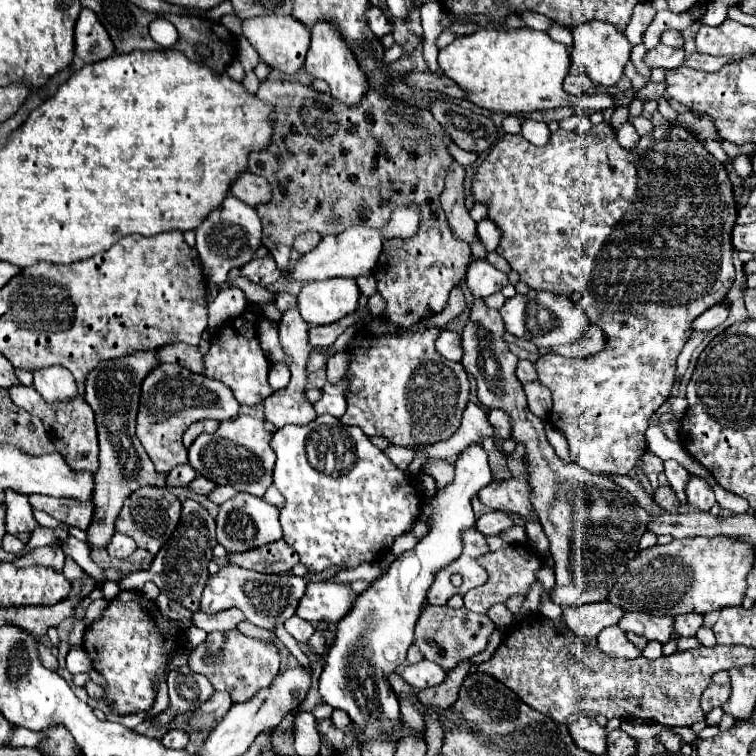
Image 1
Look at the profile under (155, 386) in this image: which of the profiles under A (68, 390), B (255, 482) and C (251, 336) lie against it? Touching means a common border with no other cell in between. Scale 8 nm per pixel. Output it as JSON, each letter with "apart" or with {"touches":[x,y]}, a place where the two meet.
{"A":"apart","B":{"touches":[230,419]},"C":{"touches":[224,385]}}

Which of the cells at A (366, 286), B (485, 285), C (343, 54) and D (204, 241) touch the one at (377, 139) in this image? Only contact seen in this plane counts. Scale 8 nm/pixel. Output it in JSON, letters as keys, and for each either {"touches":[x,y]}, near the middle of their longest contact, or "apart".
{"A":{"touches":[375,282]},"B":{"touches":[467,268]},"C":{"touches":[348,104]},"D":{"touches":[260,225]}}

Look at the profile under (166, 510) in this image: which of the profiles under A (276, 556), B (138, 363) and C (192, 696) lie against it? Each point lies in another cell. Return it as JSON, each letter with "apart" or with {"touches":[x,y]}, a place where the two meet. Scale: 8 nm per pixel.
{"A":"apart","B":{"touches":[128,496]},"C":"apart"}

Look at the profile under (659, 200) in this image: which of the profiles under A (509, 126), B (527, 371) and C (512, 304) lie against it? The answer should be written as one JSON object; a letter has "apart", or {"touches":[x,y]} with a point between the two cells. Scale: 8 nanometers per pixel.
{"A":{"touches":[512,134]},"B":{"touches":[536,371]},"C":{"touches":[568,297]}}

